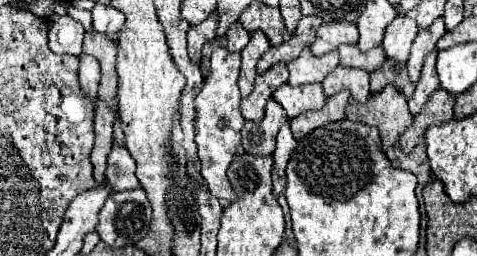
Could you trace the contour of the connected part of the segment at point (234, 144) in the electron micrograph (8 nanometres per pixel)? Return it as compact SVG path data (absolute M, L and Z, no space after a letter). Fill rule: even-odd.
M214 50L210 76L206 78L200 94L196 96L196 144L198 158L202 162L202 176L208 184L212 196L234 202L236 194L228 182L228 166L240 148L240 130L244 118L240 114L240 89L238 78L240 71L240 54L230 54L228 50Z

